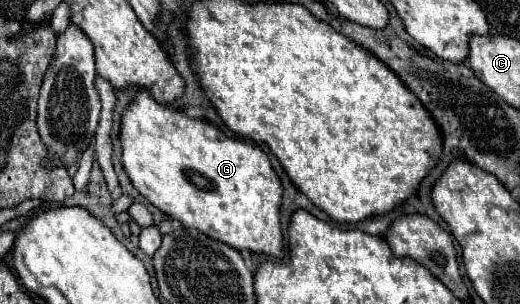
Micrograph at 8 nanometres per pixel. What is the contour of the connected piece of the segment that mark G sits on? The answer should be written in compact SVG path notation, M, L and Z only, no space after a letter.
M140 91L122 119L122 163L134 187L168 217L178 219L184 227L194 227L208 237L228 243L240 251L266 253L284 257L284 237L280 225L282 181L270 165L268 155L258 147L226 137L216 125L196 121L176 109L154 101L148 91Z

